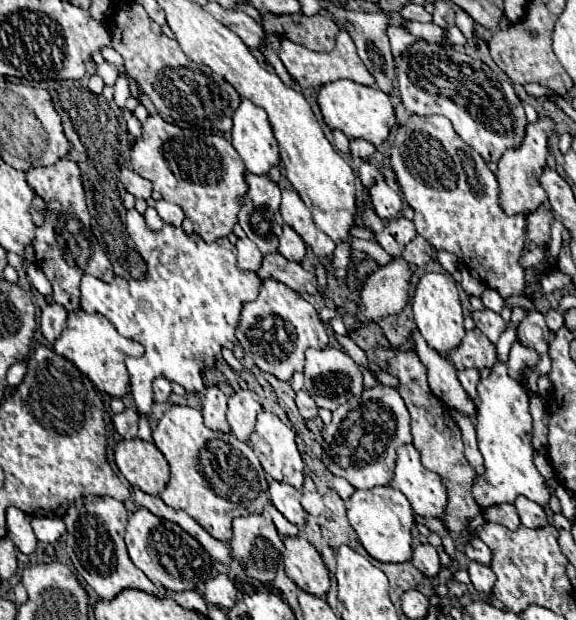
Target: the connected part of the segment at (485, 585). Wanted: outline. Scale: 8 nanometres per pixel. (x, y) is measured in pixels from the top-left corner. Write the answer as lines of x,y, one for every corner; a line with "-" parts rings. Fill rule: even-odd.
471,562
467,572
469,572
471,584
475,586
477,592
491,594
493,586
495,586
495,574
493,574
493,570
489,566
479,566
477,562

